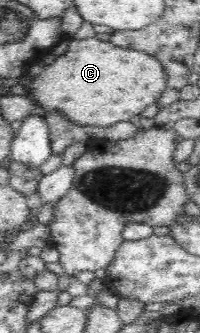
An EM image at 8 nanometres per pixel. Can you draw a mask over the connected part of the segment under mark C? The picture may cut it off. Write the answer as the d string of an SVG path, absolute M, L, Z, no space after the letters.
M95 37L68 39L67 52L28 81L28 92L39 112L59 110L77 125L107 127L129 121L163 96L167 75L155 57L135 49L119 49Z

